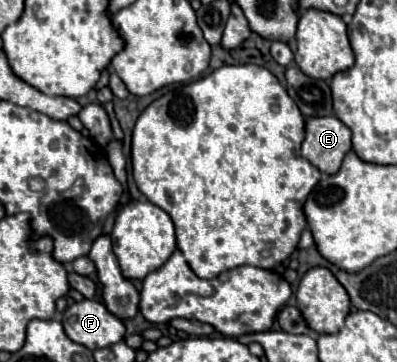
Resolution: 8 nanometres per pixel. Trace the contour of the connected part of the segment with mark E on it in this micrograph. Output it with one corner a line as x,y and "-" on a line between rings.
336,117
306,119
302,155
322,173
334,175
342,165
342,157
352,149
350,137
350,129

